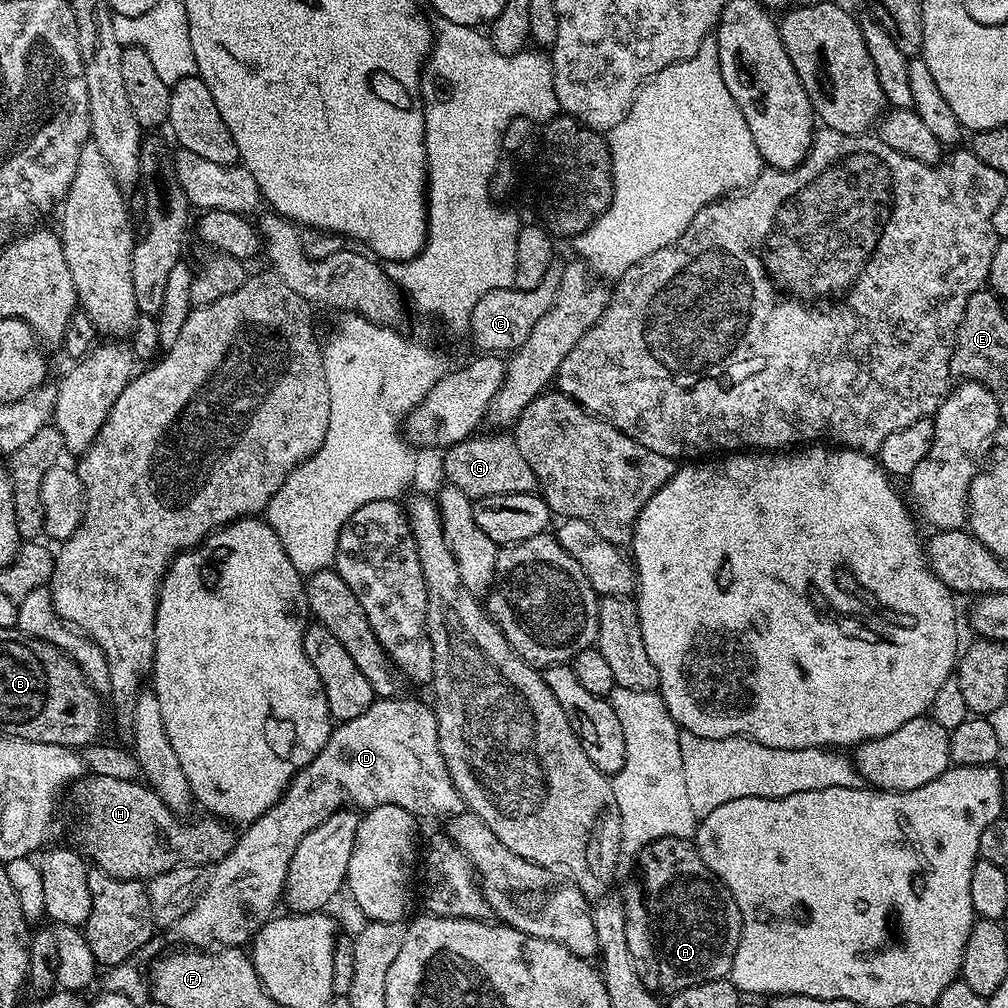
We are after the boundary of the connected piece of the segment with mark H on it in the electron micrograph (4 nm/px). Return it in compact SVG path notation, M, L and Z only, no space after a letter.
M88 774L71 785L70 796L71 792L77 806L80 807L80 825L76 828L77 842L75 841L80 855L85 861L91 862L95 867L119 880L147 882L166 870L174 870L187 864L215 866L236 846L238 832L231 823L211 814L201 815L201 820L188 821L190 819L172 812L170 806L144 782Z

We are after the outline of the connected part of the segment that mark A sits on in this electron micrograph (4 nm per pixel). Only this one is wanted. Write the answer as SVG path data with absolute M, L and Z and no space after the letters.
M658 838L638 854L640 872L644 875L642 887L648 901L648 915L652 917L658 954L660 986L665 993L681 992L702 982L723 980L731 973L734 954L742 934L742 918L734 898L717 876L702 862L700 851L692 840Z

